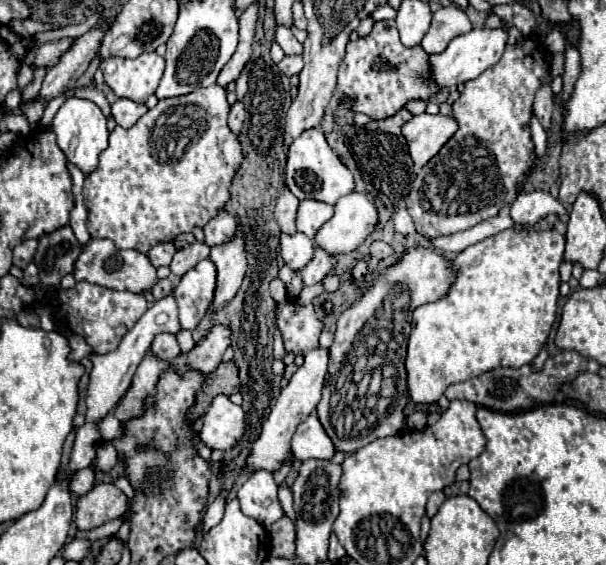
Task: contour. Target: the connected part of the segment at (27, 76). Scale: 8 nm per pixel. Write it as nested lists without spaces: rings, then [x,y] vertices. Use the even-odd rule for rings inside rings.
[[[22,62],[17,77],[17,87],[20,92],[33,80],[33,71],[29,65]]]

